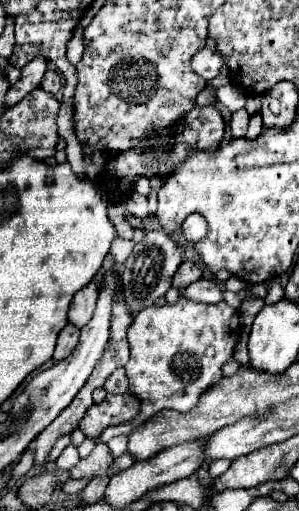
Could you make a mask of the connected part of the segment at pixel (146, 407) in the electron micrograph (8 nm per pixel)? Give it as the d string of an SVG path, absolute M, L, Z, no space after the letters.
M181 296L175 304L143 308L127 334L131 356L125 364L129 390L141 402L141 410L131 422L119 428L107 428L99 440L109 442L111 436L127 434L165 408L175 412L195 408L203 390L219 380L221 366L233 356L237 330L239 314L223 300L217 304L199 304Z

